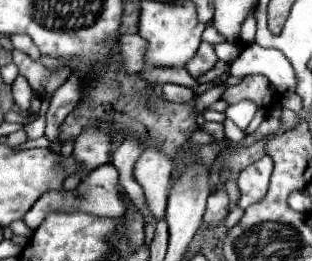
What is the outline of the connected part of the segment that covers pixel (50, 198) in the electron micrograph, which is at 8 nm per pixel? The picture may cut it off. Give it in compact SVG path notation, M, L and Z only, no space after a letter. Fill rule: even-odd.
M101 165L97 167L95 171L91 171L75 191L47 191L39 197L39 201L35 201L35 205L29 209L29 213L23 217L23 221L31 227L31 229L37 229L41 225L41 221L45 219L45 215L53 209L81 209L81 211L87 211L87 213L93 213L93 215L101 215L101 217L119 217L119 215L125 215L125 205L119 197L121 193L121 187L117 183L117 169L113 165Z

